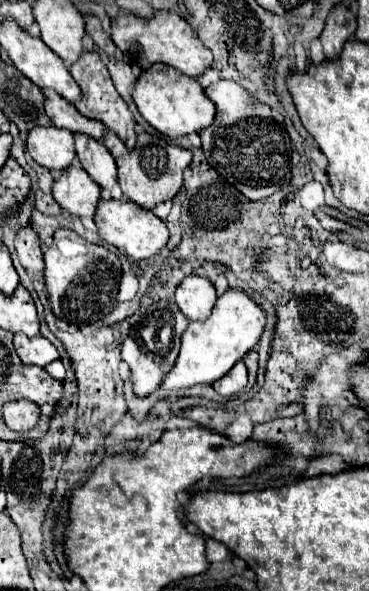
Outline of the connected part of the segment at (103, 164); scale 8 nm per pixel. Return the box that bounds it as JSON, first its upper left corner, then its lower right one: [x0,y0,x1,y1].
[74,136,116,188]

